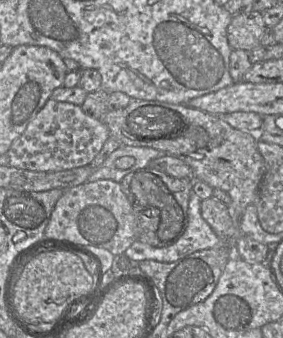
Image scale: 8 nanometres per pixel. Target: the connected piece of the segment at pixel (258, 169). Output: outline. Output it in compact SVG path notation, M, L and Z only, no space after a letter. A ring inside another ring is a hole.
M131 100L131 102L124 108L110 109L99 120L107 126L109 130L109 135L114 137L116 140L120 141L122 145L137 146L137 147L151 147L151 148L160 150L167 155L175 156L183 160L191 168L193 180L203 181L207 183L209 186L211 186L213 189L221 189L227 192L231 198L230 204L228 206L229 213L230 213L232 222L237 230L237 237L241 235L240 221L241 221L243 212L249 204L254 204L260 182L265 172L265 162L257 148L258 138L256 133L245 132L245 131L241 131L241 130L233 128L223 119L223 116L212 115L207 112L201 111L199 109L191 108L187 106L186 104L172 104L172 103L165 103L160 101Z

